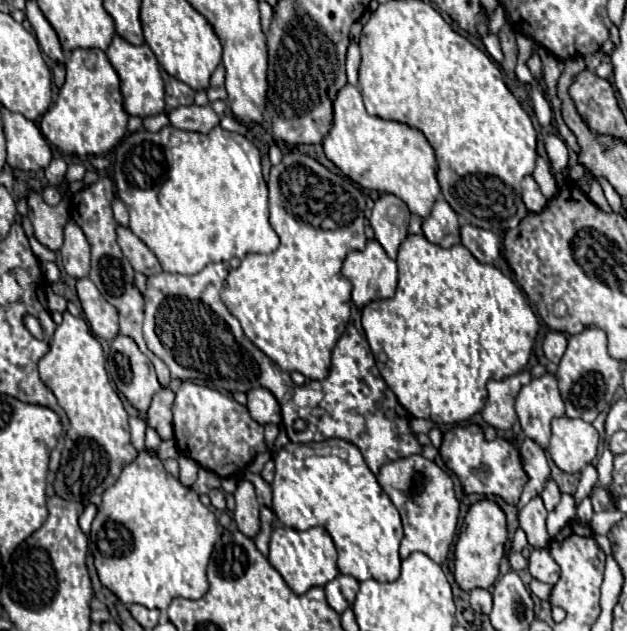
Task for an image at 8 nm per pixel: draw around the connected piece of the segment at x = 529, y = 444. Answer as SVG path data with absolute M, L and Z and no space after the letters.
M525 438L521 442L521 460L523 460L523 466L525 466L525 472L529 476L529 482L521 494L521 500L517 504L517 510L521 510L531 498L539 496L547 484L547 480L551 478L551 470L549 470L549 464L547 464L547 458L545 458L545 450L541 450L533 440Z

